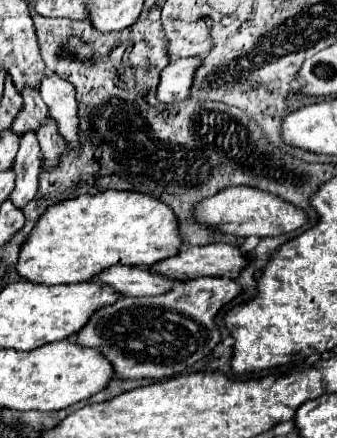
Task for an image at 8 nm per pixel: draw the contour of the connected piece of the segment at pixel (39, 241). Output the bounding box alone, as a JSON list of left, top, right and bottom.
[17,191,183,285]

